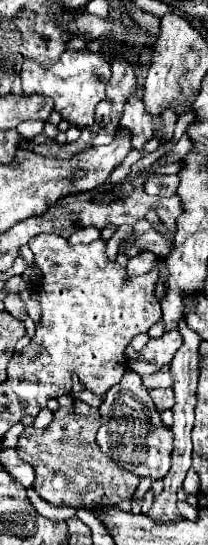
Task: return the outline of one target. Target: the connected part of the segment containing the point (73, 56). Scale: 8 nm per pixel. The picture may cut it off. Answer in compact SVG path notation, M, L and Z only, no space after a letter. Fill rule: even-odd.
M87 48L81 50L66 50L59 60L51 67L43 67L33 59L27 59L21 69L21 83L23 93L41 93L53 99L55 109L61 113L61 117L69 119L75 127L93 125L95 107L105 97L105 89L111 77L111 61L115 57L107 56L102 52L92 52Z

